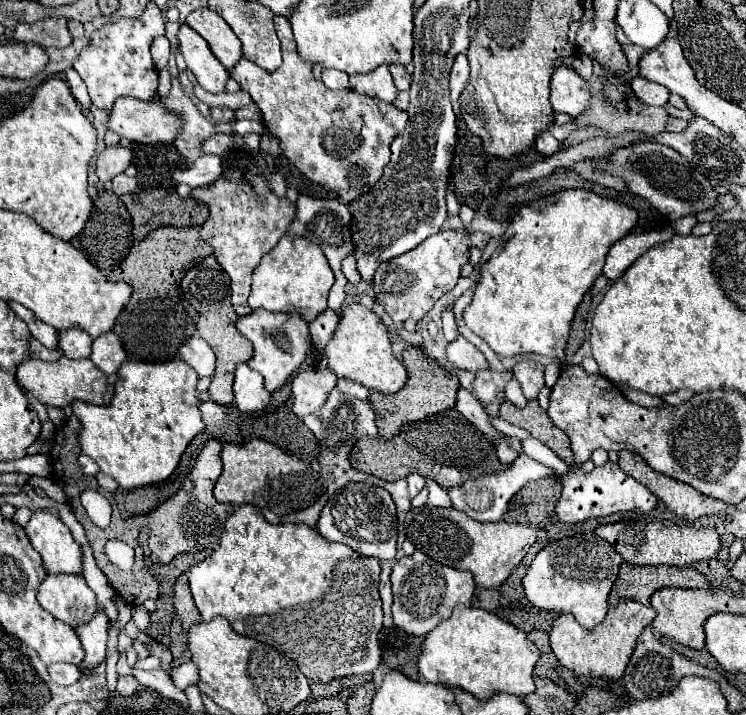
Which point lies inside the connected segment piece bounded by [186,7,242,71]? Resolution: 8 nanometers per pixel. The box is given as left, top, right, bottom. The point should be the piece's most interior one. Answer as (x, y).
(225, 45)

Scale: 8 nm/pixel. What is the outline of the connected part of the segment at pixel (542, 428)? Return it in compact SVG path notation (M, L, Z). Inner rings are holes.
M504 401L500 405L500 411L498 413L508 423L512 423L512 425L516 425L520 429L526 429L532 437L536 437L546 447L550 447L568 467L574 465L574 457L572 457L572 451L570 451L570 443L568 443L566 433L562 433L562 429L558 429L552 423L552 419L538 405L538 401L528 401L528 405L524 409L516 409L512 403Z

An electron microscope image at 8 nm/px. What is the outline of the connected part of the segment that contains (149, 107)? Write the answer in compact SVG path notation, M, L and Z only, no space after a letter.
M124 97L124 99L116 101L110 115L106 117L106 129L114 131L122 139L128 139L130 143L168 143L174 139L178 125L180 125L178 117L168 113L164 109L164 105L160 105L158 99L140 101L134 97Z

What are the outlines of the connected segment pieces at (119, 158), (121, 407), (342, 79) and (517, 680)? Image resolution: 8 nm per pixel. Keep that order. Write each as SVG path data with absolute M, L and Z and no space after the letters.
M108 147L104 149L96 159L96 175L100 181L110 181L118 173L124 173L124 169L132 161L132 151L124 147Z
M180 357L163 363L122 363L108 407L72 403L72 411L82 423L78 433L82 453L94 459L100 471L110 475L122 489L138 489L168 479L188 443L204 431L196 397L198 379L198 373Z
M334 69L322 71L322 81L332 91L340 91L340 89L346 89L348 87L348 75L346 73L340 73L340 71L334 71Z
M456 605L450 619L428 633L416 665L428 682L454 685L480 699L502 691L526 697L534 693L532 669L538 657L538 649L526 639L524 631L484 609Z

